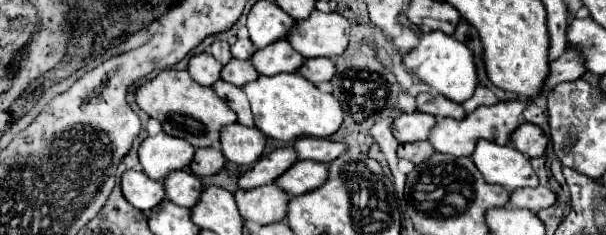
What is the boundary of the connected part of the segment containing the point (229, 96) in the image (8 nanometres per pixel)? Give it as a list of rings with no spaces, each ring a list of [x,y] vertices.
[[[218,79],[214,85],[212,85],[214,93],[224,99],[228,103],[228,107],[238,115],[238,123],[242,125],[248,125],[252,127],[254,121],[252,121],[252,113],[250,113],[250,103],[246,99],[246,93],[242,91],[242,87],[236,87],[236,85],[230,85],[230,83],[224,83],[222,79]]]

